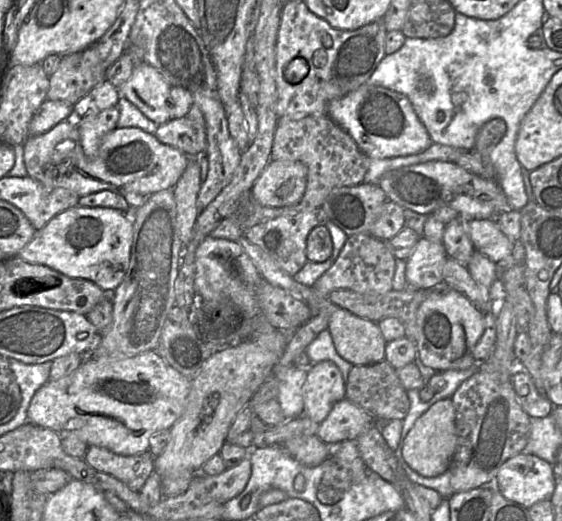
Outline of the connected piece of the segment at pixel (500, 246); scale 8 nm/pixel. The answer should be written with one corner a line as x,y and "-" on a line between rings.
464,220
466,231
477,251
497,263
512,256
514,242
500,229
495,220

